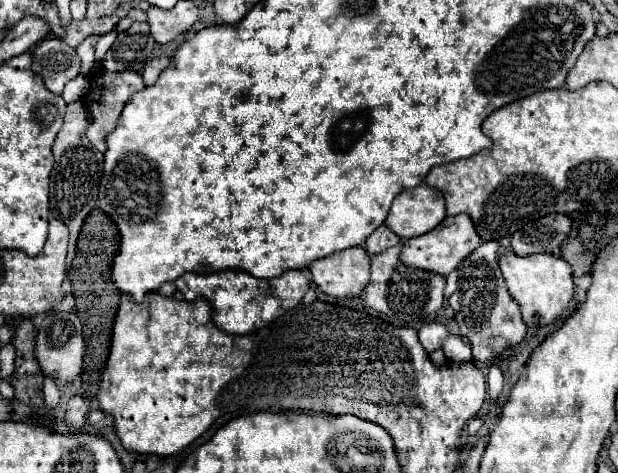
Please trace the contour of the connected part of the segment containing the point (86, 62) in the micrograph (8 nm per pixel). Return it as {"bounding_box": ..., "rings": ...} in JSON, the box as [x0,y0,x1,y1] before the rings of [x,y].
{"bounding_box":[77,35,99,75],"rings":[[[89,35],[85,37],[85,41],[77,47],[77,55],[81,57],[81,73],[83,75],[91,75],[93,71],[93,61],[95,61],[95,45],[99,41],[99,35]]]}

